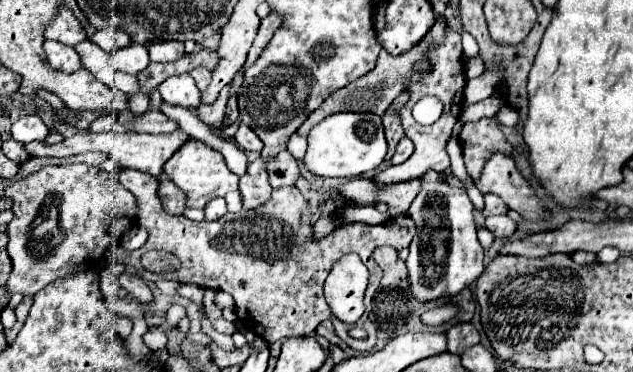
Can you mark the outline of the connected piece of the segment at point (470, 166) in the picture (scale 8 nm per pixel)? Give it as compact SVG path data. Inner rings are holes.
M479 119L475 123L465 123L459 135L459 143L463 149L463 157L465 157L465 167L467 173L473 179L479 179L479 175L483 173L483 167L487 163L487 159L491 159L491 155L495 153L503 153L503 155L515 155L513 145L507 143L505 135L501 133L501 129L497 127L495 119Z

